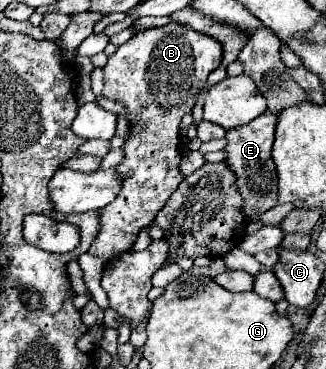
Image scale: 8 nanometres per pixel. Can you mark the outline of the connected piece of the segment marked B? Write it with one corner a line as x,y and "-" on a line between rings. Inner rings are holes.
171,22
161,28
141,30
129,42
119,46
113,56
109,56
107,64
103,66
103,84
105,84
103,96
121,102
127,108
127,118
131,120
131,136
127,136
127,142
123,146
125,158
117,166
119,174
123,176
123,188
109,206
99,210
101,230
97,234
97,240
91,244
89,254
109,260
119,252
129,252
133,248
139,230
155,220
157,212
165,206
167,198
175,192
175,188
183,180
183,174
179,172
179,162
181,162
179,122
187,112
193,110
195,100
201,88
205,86
207,76
215,68
219,68
219,64
221,64
221,44
215,38
209,38
201,32
193,32
189,26
177,22

